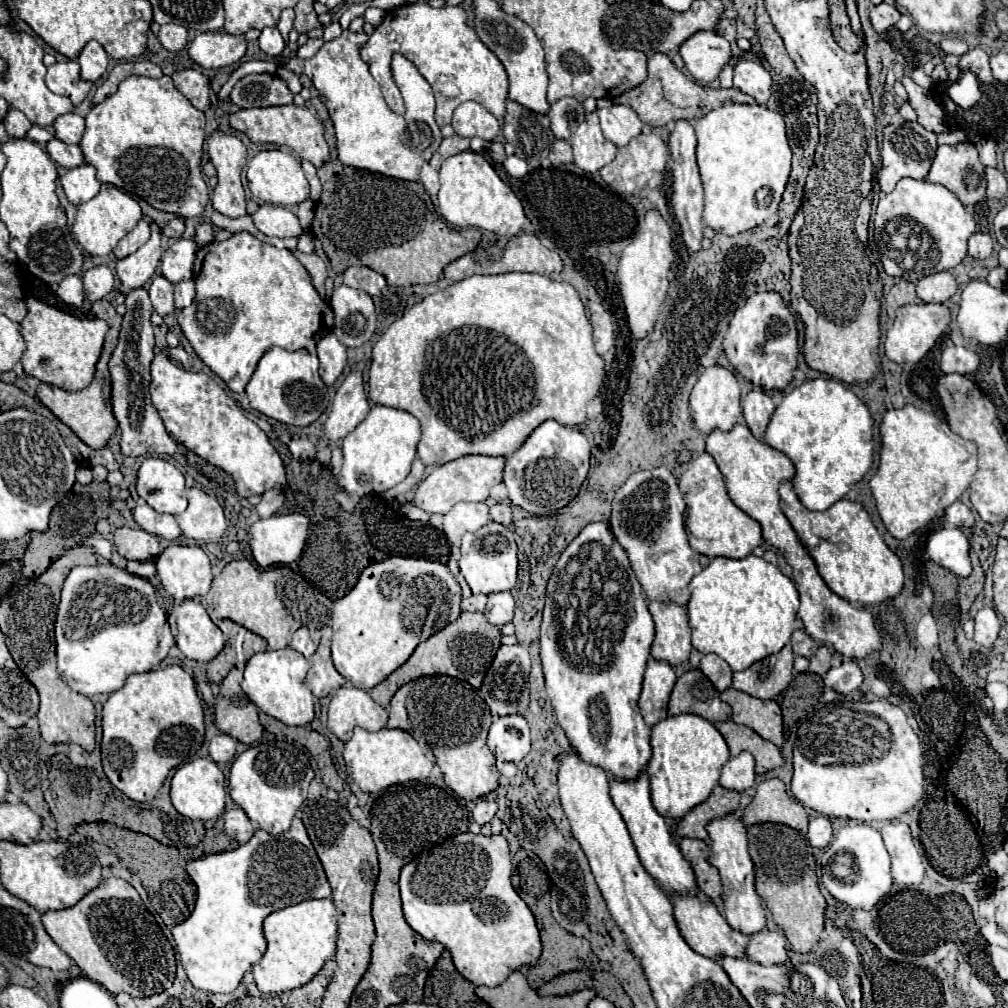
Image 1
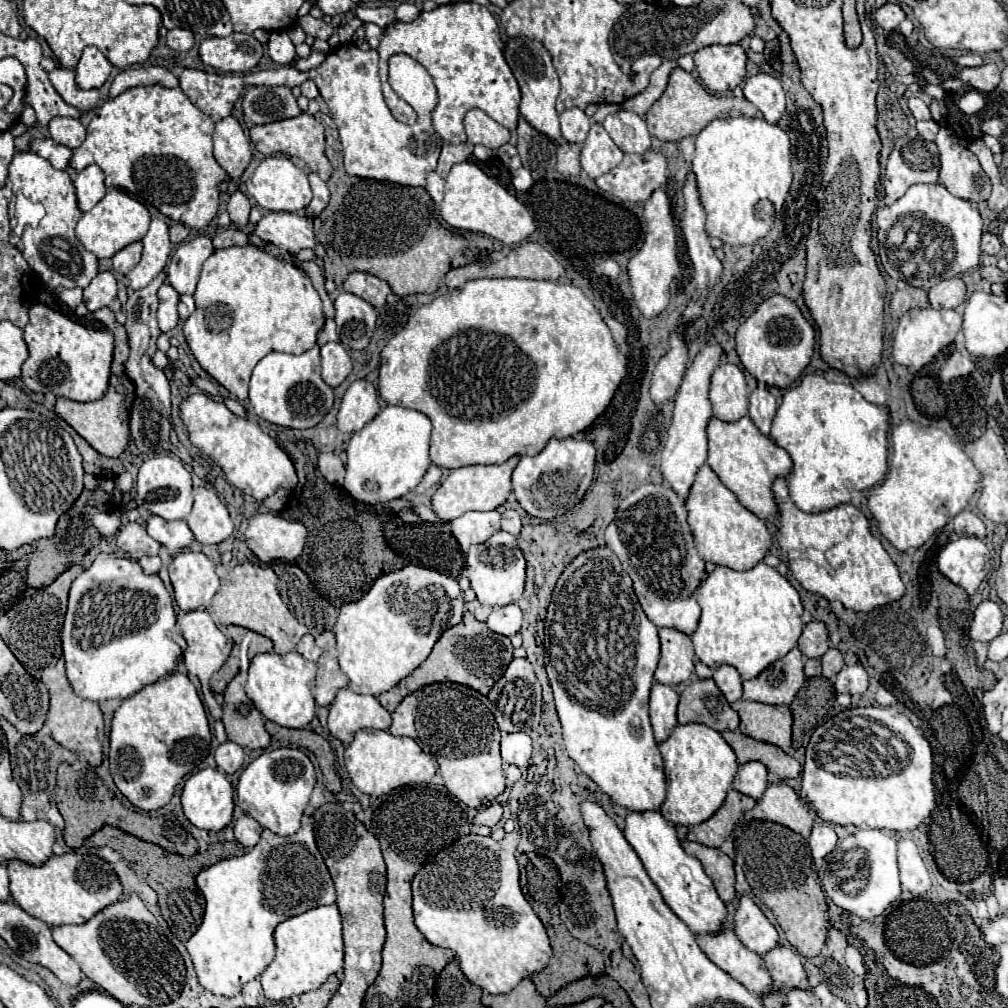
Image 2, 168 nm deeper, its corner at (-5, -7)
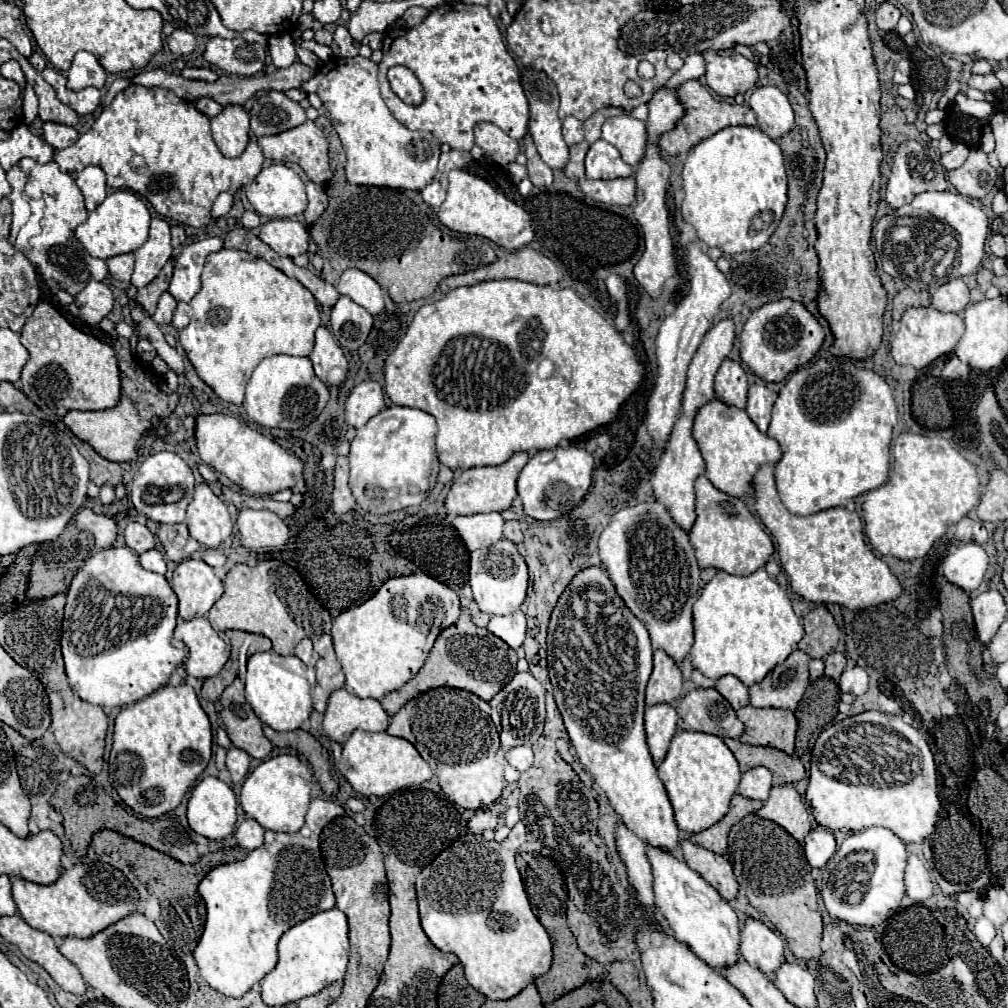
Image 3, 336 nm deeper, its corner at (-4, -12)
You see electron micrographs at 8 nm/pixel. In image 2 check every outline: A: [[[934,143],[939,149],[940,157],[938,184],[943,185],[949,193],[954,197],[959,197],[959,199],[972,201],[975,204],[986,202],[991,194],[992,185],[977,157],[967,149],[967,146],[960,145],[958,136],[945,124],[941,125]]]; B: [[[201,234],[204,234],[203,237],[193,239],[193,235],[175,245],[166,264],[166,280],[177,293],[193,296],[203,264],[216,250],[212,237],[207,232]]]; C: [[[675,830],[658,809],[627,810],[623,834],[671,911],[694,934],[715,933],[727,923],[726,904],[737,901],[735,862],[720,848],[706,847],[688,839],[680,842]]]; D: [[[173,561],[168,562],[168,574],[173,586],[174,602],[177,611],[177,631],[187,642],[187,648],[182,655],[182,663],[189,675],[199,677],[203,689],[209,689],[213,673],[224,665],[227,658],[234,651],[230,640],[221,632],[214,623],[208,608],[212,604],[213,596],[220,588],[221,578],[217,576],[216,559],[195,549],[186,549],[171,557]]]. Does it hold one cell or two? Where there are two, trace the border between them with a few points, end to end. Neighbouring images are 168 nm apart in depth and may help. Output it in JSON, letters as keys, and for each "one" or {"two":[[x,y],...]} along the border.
{"A":"one","B":"one","C":{"two":[[682,842],[681,846],[700,862],[704,872],[710,878],[716,894],[726,903]]},"D":{"two":[[207,610],[195,608],[179,613]]}}

